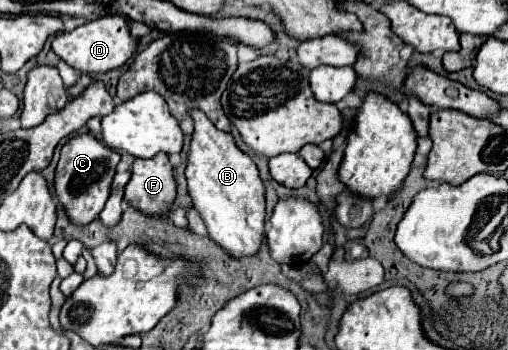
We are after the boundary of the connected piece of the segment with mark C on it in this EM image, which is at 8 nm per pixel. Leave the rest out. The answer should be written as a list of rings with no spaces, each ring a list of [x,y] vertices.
[[[78,133],[62,147],[60,161],[56,165],[54,187],[58,201],[66,207],[66,213],[74,225],[88,225],[100,215],[110,195],[110,183],[118,161],[120,153],[100,143],[92,133]]]

